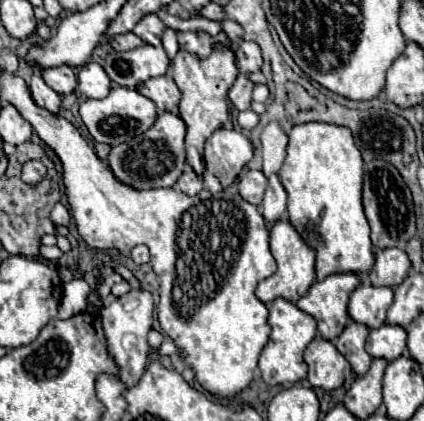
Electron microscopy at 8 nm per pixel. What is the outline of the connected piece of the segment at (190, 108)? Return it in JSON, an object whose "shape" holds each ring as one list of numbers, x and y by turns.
{"shape":[[215,47,213,53,207,59,199,59,187,51,179,51,177,57,173,59,171,65,171,77,177,83,181,91,181,101,179,101,179,117,187,125,187,135,185,135,185,153,187,153,187,163,191,169,203,177,205,173,205,161,203,161,203,145,211,137,215,129,219,129,227,119,229,119,229,107,227,107,227,91,233,85,237,77,237,65,231,49,225,47]]}

